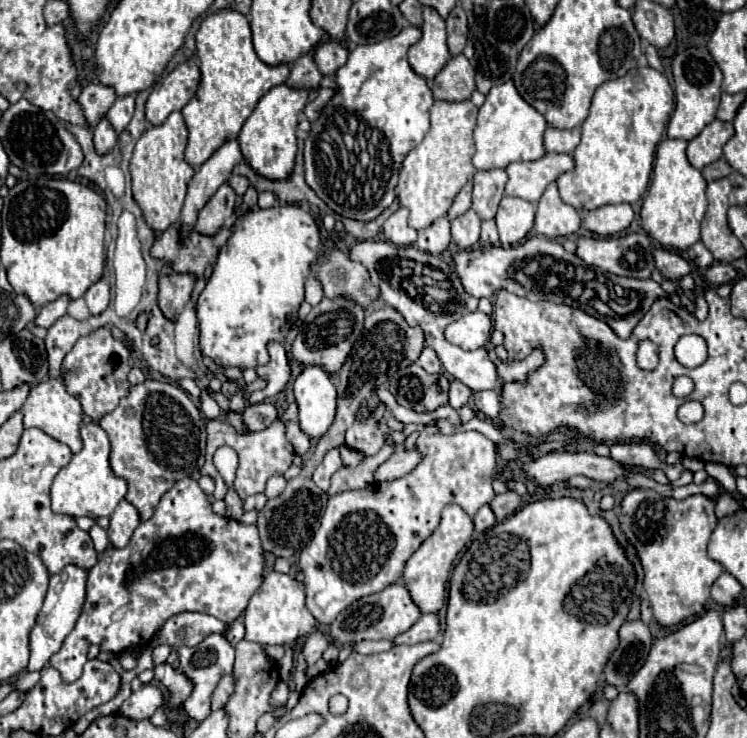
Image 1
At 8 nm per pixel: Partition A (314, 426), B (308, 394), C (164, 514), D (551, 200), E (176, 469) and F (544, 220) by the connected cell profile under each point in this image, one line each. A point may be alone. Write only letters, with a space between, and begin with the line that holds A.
A B
C
D F
E

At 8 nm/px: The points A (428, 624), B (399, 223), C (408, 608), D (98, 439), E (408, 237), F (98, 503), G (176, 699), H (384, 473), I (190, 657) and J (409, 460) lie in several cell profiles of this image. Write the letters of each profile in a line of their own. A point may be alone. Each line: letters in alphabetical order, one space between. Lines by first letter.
A
B E
C
D F
G
H J
I

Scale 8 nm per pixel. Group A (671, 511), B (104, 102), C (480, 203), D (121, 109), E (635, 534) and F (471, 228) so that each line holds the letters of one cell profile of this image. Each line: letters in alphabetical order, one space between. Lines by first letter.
A E
B
C
D
F

